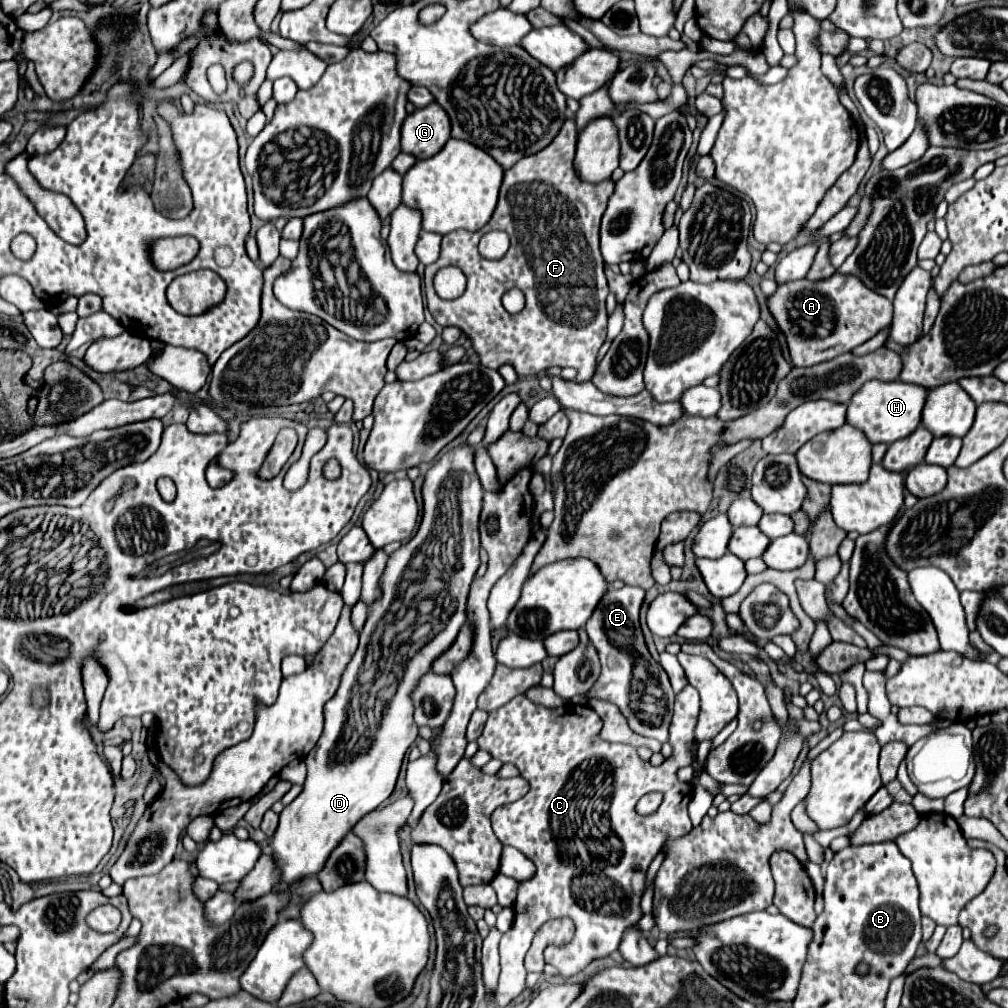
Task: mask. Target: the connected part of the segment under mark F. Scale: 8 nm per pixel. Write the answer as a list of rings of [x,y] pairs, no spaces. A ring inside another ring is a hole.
[[[567,119],[559,135],[543,151],[523,157],[511,169],[505,171],[501,195],[491,221],[481,231],[453,231],[441,241],[441,257],[425,269],[425,297],[427,309],[431,309],[433,319],[447,327],[457,325],[469,339],[481,363],[491,369],[499,369],[503,363],[511,363],[519,377],[537,375],[553,365],[575,367],[579,373],[575,381],[589,381],[595,373],[597,351],[605,341],[607,333],[607,313],[605,297],[609,293],[607,279],[603,273],[603,257],[599,253],[599,221],[607,207],[607,199],[613,193],[613,181],[591,185],[581,181],[573,169],[573,155],[577,143],[577,129],[573,119]],[[501,229],[511,237],[511,247],[499,261],[481,259],[477,243],[487,231]],[[443,267],[459,267],[467,277],[467,289],[459,299],[445,301],[435,293],[433,277]],[[509,289],[521,289],[525,293],[527,305],[521,313],[511,315],[505,311],[501,297]]]

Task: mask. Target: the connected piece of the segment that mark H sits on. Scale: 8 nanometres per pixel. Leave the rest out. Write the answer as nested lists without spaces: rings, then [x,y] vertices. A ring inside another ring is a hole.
[[[867,381],[851,399],[847,407],[847,423],[865,433],[871,443],[891,445],[897,439],[909,437],[921,425],[921,409],[925,405],[927,389],[903,381]]]

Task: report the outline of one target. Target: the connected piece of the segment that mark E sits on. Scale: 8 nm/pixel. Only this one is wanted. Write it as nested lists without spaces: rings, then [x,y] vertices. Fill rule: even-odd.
[[[623,587],[623,589],[609,589],[605,593],[605,597],[601,599],[601,603],[597,605],[593,617],[587,621],[587,635],[591,639],[591,645],[597,649],[599,659],[601,659],[601,675],[595,681],[595,685],[589,689],[587,693],[587,703],[593,699],[603,699],[609,703],[615,703],[621,713],[627,717],[631,729],[643,737],[653,737],[661,743],[667,741],[667,729],[671,723],[671,713],[673,713],[673,691],[671,691],[671,683],[667,673],[663,671],[663,667],[655,661],[655,675],[651,675],[653,669],[647,671],[647,681],[657,679],[655,687],[649,687],[647,681],[643,681],[641,687],[641,675],[637,675],[637,667],[639,665],[651,665],[653,657],[647,651],[643,633],[641,633],[641,625],[639,625],[639,609],[643,603],[645,591],[639,587]],[[623,641],[623,647],[621,647]],[[649,689],[659,689],[661,693],[657,695],[649,695]],[[647,699],[655,699],[655,701],[647,701]]]

